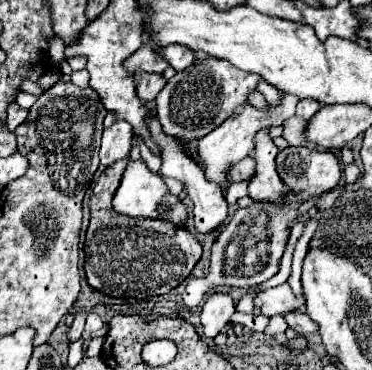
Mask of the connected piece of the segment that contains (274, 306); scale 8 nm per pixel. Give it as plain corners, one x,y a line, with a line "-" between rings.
282,283
278,287
256,293
254,305
262,309
264,315
272,317
272,315
282,315
286,311
294,311
294,309
304,309
304,299
296,299
290,285

